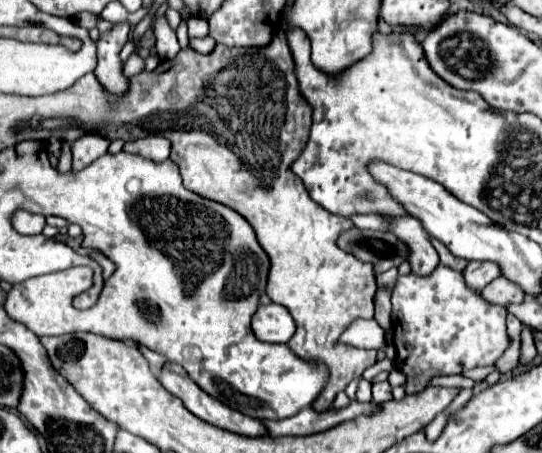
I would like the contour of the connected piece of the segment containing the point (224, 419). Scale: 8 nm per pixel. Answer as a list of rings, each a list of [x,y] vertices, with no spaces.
[[[165,361],[163,369],[161,369],[161,373],[159,373],[159,383],[161,383],[171,395],[179,397],[179,399],[183,401],[183,405],[185,405],[193,415],[197,415],[199,419],[203,419],[203,421],[207,421],[207,423],[211,423],[211,425],[215,425],[215,427],[219,427],[219,429],[225,429],[225,431],[231,431],[231,433],[237,433],[237,435],[247,435],[247,437],[261,437],[261,435],[267,433],[265,427],[263,427],[263,423],[257,423],[257,419],[247,417],[247,415],[243,415],[243,413],[239,413],[239,411],[235,411],[235,409],[223,405],[219,399],[213,399],[213,397],[207,395],[205,391],[201,391],[201,387],[197,387],[197,383],[193,383],[193,379],[189,379],[189,375],[183,371],[183,367],[177,365],[177,363],[173,363],[173,361]]]

